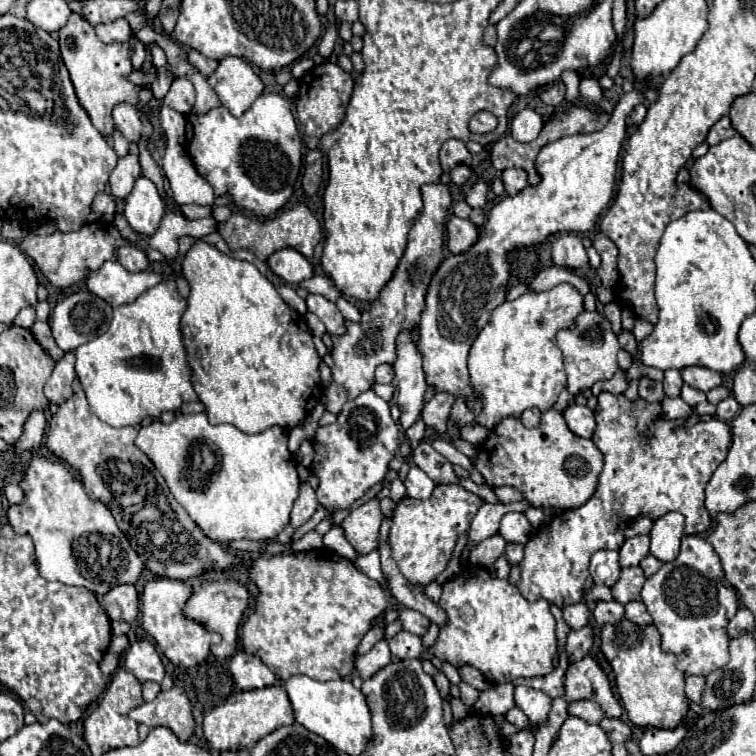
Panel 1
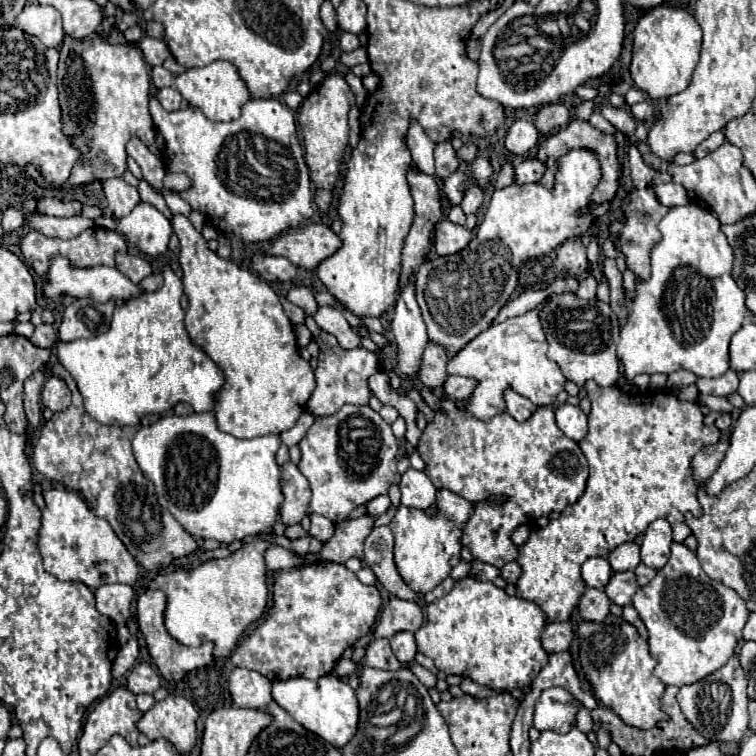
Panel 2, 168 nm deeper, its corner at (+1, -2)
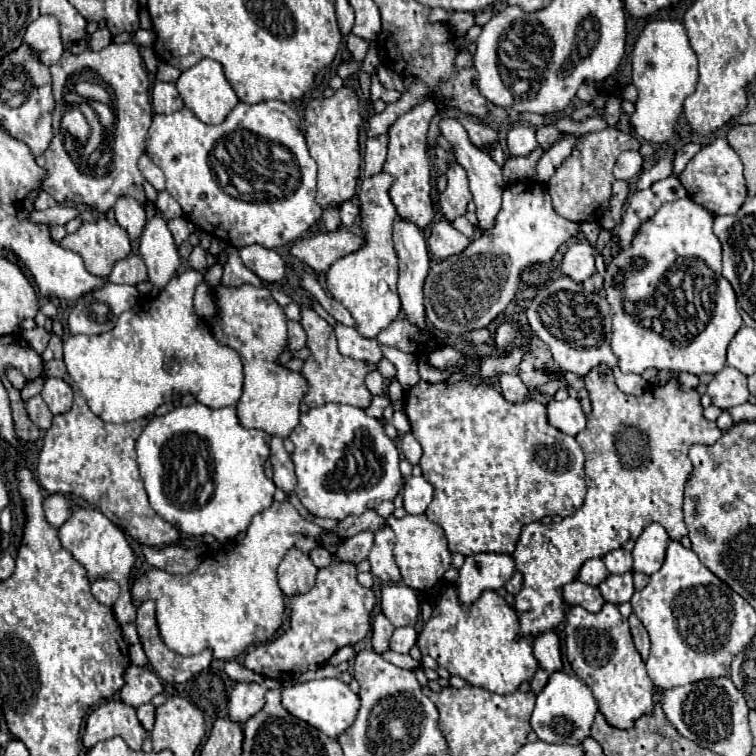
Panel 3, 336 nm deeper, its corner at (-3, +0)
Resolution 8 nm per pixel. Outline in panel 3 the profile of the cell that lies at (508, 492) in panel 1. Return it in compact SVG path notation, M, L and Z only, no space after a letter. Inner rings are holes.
M393 515L387 519L387 525L395 531L395 561L401 569L403 583L415 591L431 589L439 583L445 571L451 567L451 551L447 547L445 533L441 525L429 521L425 515L405 515L403 519L395 519Z

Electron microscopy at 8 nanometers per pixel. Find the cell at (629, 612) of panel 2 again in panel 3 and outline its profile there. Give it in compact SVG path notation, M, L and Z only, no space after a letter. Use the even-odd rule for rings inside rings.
M635 615L629 617L629 625L631 625L631 633L633 633L633 641L635 641L637 651L641 653L643 659L647 659L647 655L649 655L649 635L647 635L645 627L641 625L641 621Z

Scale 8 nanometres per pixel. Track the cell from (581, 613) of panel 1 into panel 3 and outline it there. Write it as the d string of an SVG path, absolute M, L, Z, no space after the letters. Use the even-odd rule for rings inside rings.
M545 631L545 633L537 635L533 653L545 671L561 671L561 667L563 667L561 643L559 643L559 635L555 631Z

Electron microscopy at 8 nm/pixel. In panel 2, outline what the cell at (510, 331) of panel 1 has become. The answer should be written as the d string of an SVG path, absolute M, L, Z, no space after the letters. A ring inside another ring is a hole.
M539 307L527 311L525 315L511 317L499 325L491 325L487 331L477 335L453 359L449 359L447 375L475 377L479 381L467 409L483 421L505 411L503 391L507 387L513 387L537 407L549 407L555 403L557 393L563 391L565 385L565 377L557 363L547 359L547 339L539 323Z

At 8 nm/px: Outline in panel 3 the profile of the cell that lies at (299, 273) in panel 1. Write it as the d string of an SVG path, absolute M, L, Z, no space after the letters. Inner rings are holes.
M247 245L241 249L239 255L245 267L249 267L265 283L275 283L285 277L285 261L273 249L261 245Z

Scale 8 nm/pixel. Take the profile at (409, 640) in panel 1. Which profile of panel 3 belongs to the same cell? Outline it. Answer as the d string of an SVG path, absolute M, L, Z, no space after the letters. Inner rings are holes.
M399 627L391 637L391 649L397 653L409 653L409 649L417 643L415 627Z

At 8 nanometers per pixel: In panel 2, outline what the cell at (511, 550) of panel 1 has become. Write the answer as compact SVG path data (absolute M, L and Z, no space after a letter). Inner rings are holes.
M511 561L511 563L507 563L507 565L501 569L501 577L503 577L507 583L517 583L519 575L521 575L521 567L519 567L517 561Z

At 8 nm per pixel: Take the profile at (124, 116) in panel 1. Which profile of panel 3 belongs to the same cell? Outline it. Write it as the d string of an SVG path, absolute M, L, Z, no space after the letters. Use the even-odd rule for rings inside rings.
M145 153L139 157L139 169L141 169L143 177L145 177L157 191L163 191L163 189L165 189L165 175L163 175L163 171L161 171Z

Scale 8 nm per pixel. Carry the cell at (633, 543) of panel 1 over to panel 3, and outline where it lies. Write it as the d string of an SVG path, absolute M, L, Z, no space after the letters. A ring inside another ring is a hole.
M615 549L615 551L611 551L611 553L607 553L603 557L603 561L605 561L605 567L607 567L609 573L621 575L621 573L633 571L633 555L627 549Z

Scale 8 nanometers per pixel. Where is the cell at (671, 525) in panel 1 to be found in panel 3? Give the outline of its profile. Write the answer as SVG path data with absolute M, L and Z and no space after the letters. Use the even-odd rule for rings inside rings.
M653 523L649 525L641 537L635 541L633 547L633 571L641 571L647 575L653 575L657 569L661 569L665 561L665 551L667 551L669 535L663 525Z

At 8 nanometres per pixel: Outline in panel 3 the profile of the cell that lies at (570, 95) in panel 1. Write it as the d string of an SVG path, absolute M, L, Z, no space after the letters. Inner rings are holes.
M715 137L711 145L705 145L677 175L689 197L713 215L735 215L747 199L747 183L743 177L743 163L725 137Z

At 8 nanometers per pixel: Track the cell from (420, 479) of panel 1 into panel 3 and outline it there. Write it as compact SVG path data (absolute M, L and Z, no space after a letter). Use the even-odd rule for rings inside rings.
M423 475L409 477L403 487L403 499L407 513L425 513L433 499L433 485Z

